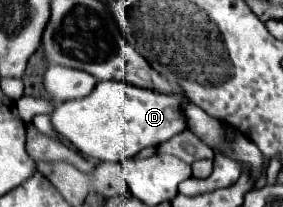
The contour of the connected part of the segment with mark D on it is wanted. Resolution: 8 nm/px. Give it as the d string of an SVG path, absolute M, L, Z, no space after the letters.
M110 80L98 82L86 98L60 104L50 118L54 130L70 140L86 158L124 162L136 156L142 148L160 146L188 128L188 118L182 114L182 98L182 94L162 94L120 80Z

